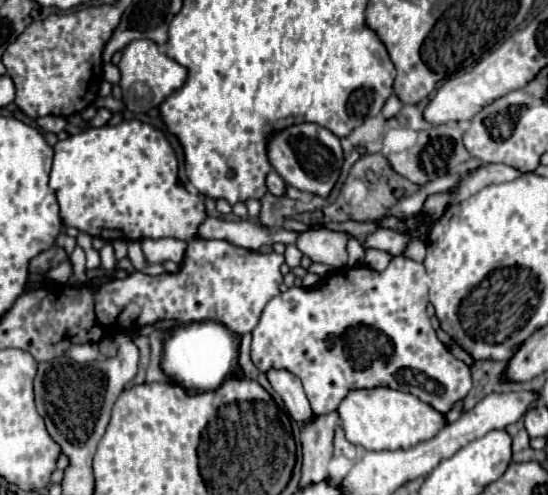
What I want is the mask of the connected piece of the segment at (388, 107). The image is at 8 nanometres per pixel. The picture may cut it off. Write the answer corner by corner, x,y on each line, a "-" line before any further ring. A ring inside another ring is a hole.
394,93
394,95
388,97
388,101
386,101
384,109
382,109
382,115
384,115
384,117
394,117
394,115
400,111
400,107
402,107
402,101
400,101
400,97

